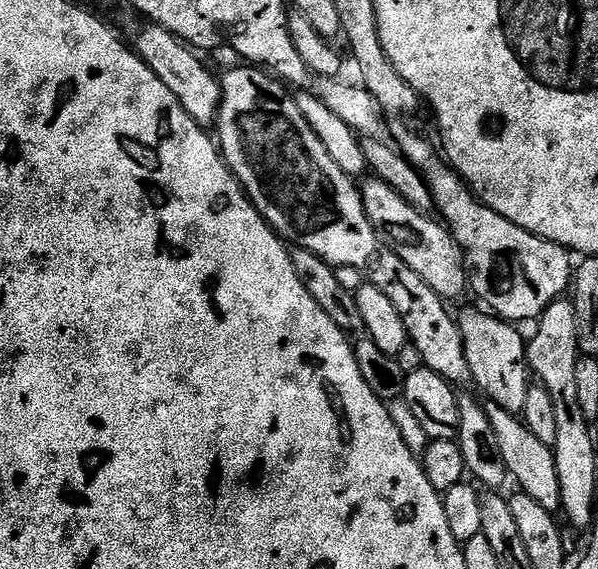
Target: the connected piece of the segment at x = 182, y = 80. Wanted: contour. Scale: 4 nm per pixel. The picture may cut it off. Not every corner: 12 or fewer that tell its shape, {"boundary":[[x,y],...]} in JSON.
{"boundary":[[140,17],[123,38],[200,127],[220,112],[220,79],[187,43]]}

